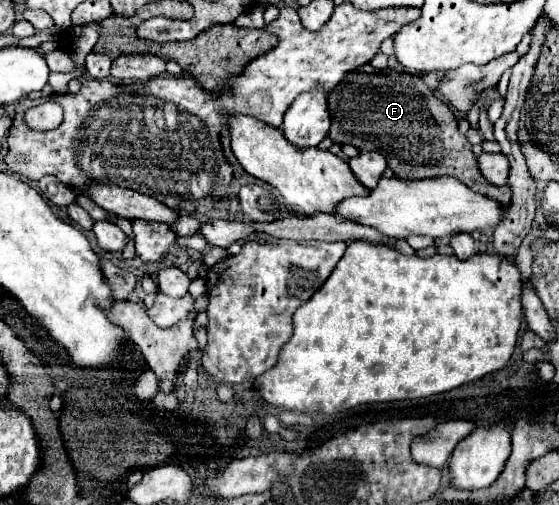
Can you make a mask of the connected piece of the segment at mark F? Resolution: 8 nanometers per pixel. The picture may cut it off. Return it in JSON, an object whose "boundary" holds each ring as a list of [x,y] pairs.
{"boundary":[[[364,64],[360,66],[360,82],[356,82],[356,70],[352,70],[328,94],[328,112],[332,118],[328,138],[332,142],[352,144],[360,152],[378,150],[388,158],[388,166],[398,178],[454,176],[474,192],[510,204],[510,188],[492,186],[482,178],[472,144],[460,134],[450,106],[422,80],[396,70],[376,72],[372,64]]]}

